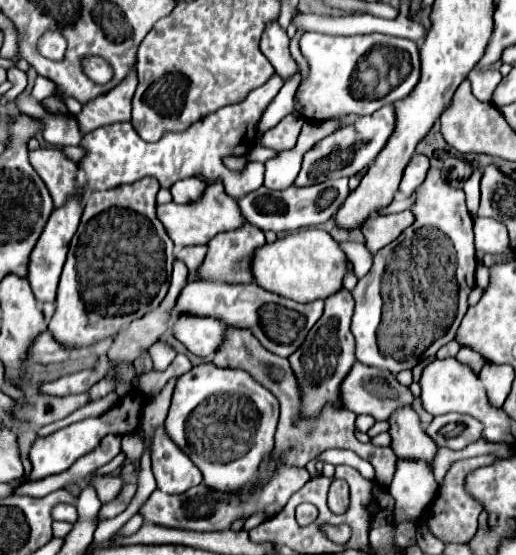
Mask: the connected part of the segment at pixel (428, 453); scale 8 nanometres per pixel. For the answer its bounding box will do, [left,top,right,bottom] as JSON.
[390,409,436,467]

